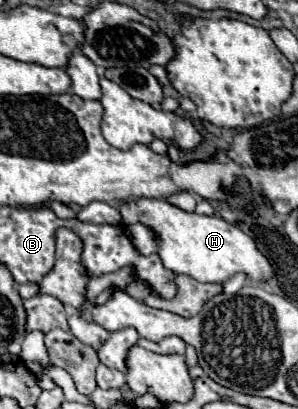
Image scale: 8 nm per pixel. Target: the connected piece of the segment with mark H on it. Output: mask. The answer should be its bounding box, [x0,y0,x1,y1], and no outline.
[118,197,274,283]

